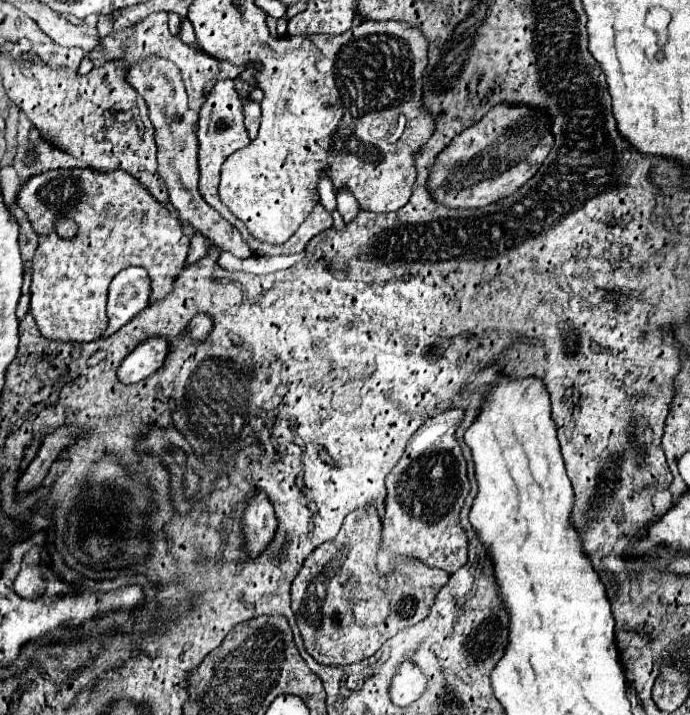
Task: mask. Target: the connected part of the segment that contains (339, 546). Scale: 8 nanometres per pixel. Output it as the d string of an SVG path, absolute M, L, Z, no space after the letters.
M365 505L363 509L355 509L345 517L339 535L319 545L305 561L297 579L293 581L291 609L297 617L297 625L305 641L307 653L321 665L335 665L335 667L351 665L375 655L379 647L387 639L397 635L401 629L407 629L423 621L431 609L431 601L435 601L435 593L439 593L439 589L443 589L443 585L449 581L447 571L431 569L419 563L417 559L401 561L395 567L395 573L383 579L375 567L379 541L381 541L381 521L375 505Z

